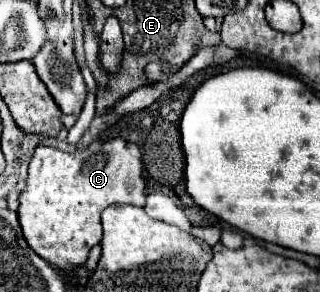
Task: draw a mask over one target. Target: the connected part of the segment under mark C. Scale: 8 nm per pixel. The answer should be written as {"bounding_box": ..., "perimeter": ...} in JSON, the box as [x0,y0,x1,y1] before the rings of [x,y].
{"bounding_box":[19,138,145,276],"perimeter":[[[121,138],[99,142],[67,154],[49,146],[37,146],[27,186],[21,192],[19,224],[27,244],[49,264],[73,276],[73,268],[87,262],[89,250],[101,242],[101,212],[111,204],[145,206],[141,150]]]}

